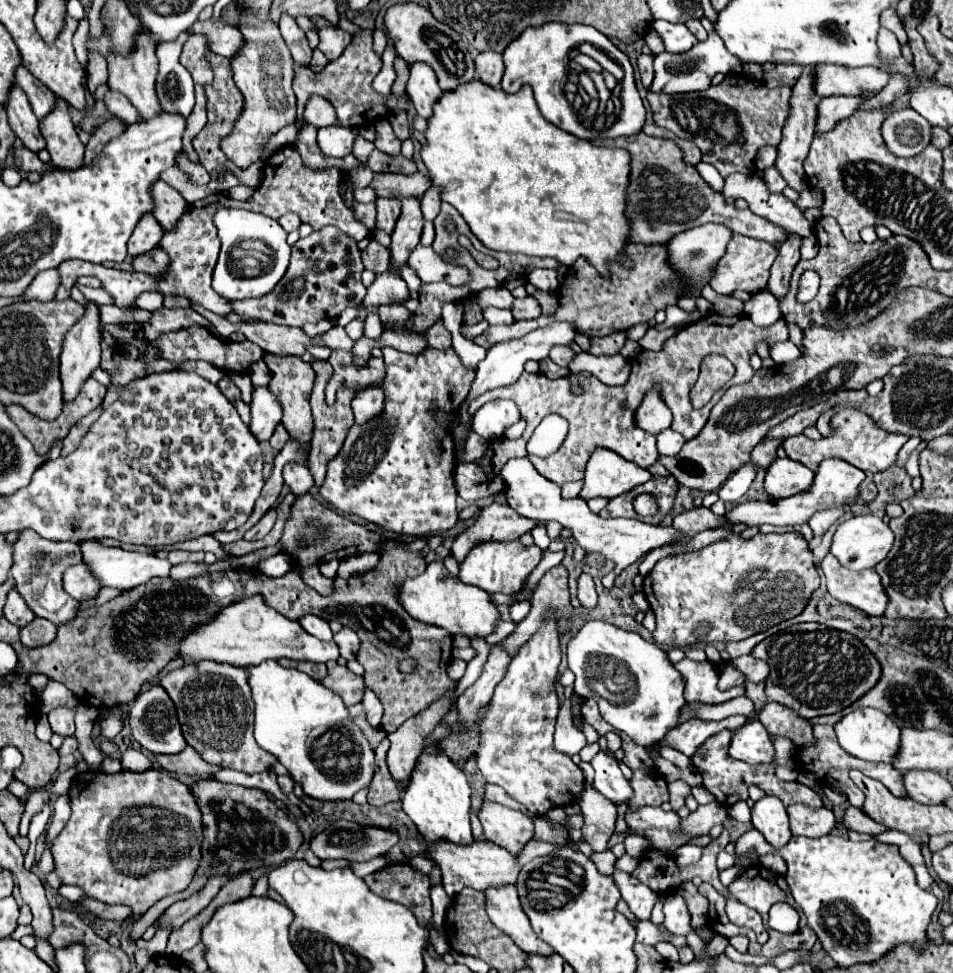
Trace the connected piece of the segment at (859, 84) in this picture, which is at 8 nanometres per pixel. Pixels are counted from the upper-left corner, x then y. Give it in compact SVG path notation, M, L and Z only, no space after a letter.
M814 67L814 91L820 99L830 95L874 95L888 83L888 75L876 67Z

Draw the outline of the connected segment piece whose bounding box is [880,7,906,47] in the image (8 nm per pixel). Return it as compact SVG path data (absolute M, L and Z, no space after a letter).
M892 7L882 13L880 23L898 37L898 43L900 43L902 47L906 45L906 31L904 31L904 27L902 27L902 23L900 23L900 19L898 19L898 15L896 15L896 11L894 11Z

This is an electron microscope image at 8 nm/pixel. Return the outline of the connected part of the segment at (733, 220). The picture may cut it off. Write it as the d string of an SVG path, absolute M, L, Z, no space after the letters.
M636 133L632 137L618 139L596 139L592 141L604 147L622 147L632 155L630 161L630 185L626 191L626 217L630 221L630 243L668 243L676 233L692 229L704 223L722 223L730 227L730 231L764 239L768 243L782 243L788 233L774 225L772 221L754 215L750 209L738 211L734 205L728 205L724 197L714 191L692 165L682 161L682 151L676 143L668 139L648 137L646 133Z

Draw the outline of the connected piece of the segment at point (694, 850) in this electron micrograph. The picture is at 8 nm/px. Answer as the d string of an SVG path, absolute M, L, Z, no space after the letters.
M685 845L674 853L674 860L679 866L686 866L699 861L703 847L699 845Z

